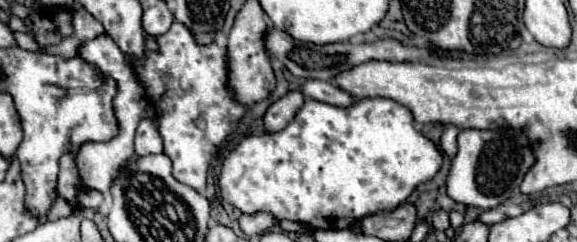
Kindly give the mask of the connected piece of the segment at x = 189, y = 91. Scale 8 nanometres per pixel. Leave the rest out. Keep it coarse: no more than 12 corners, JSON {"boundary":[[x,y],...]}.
{"boundary":[[175,21],[125,55],[159,115],[173,177],[205,193],[245,115],[227,49]]}

